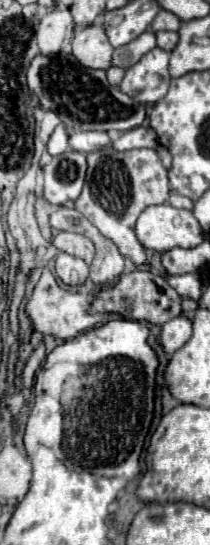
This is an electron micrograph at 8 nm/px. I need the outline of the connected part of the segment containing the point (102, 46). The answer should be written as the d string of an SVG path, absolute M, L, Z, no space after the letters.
M86 26L76 30L72 54L84 68L92 70L108 70L112 66L112 52L104 28L102 26Z

